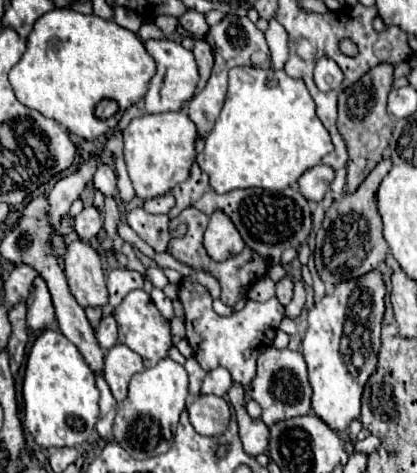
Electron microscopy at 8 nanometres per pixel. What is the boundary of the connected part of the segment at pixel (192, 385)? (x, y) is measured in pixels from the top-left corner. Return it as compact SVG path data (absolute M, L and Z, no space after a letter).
M191 356L191 358L187 358L185 370L187 370L187 374L189 374L189 394L199 396L201 382L203 382L203 378L205 378L205 374L207 374L207 372L197 364L197 360L195 360L193 356Z

